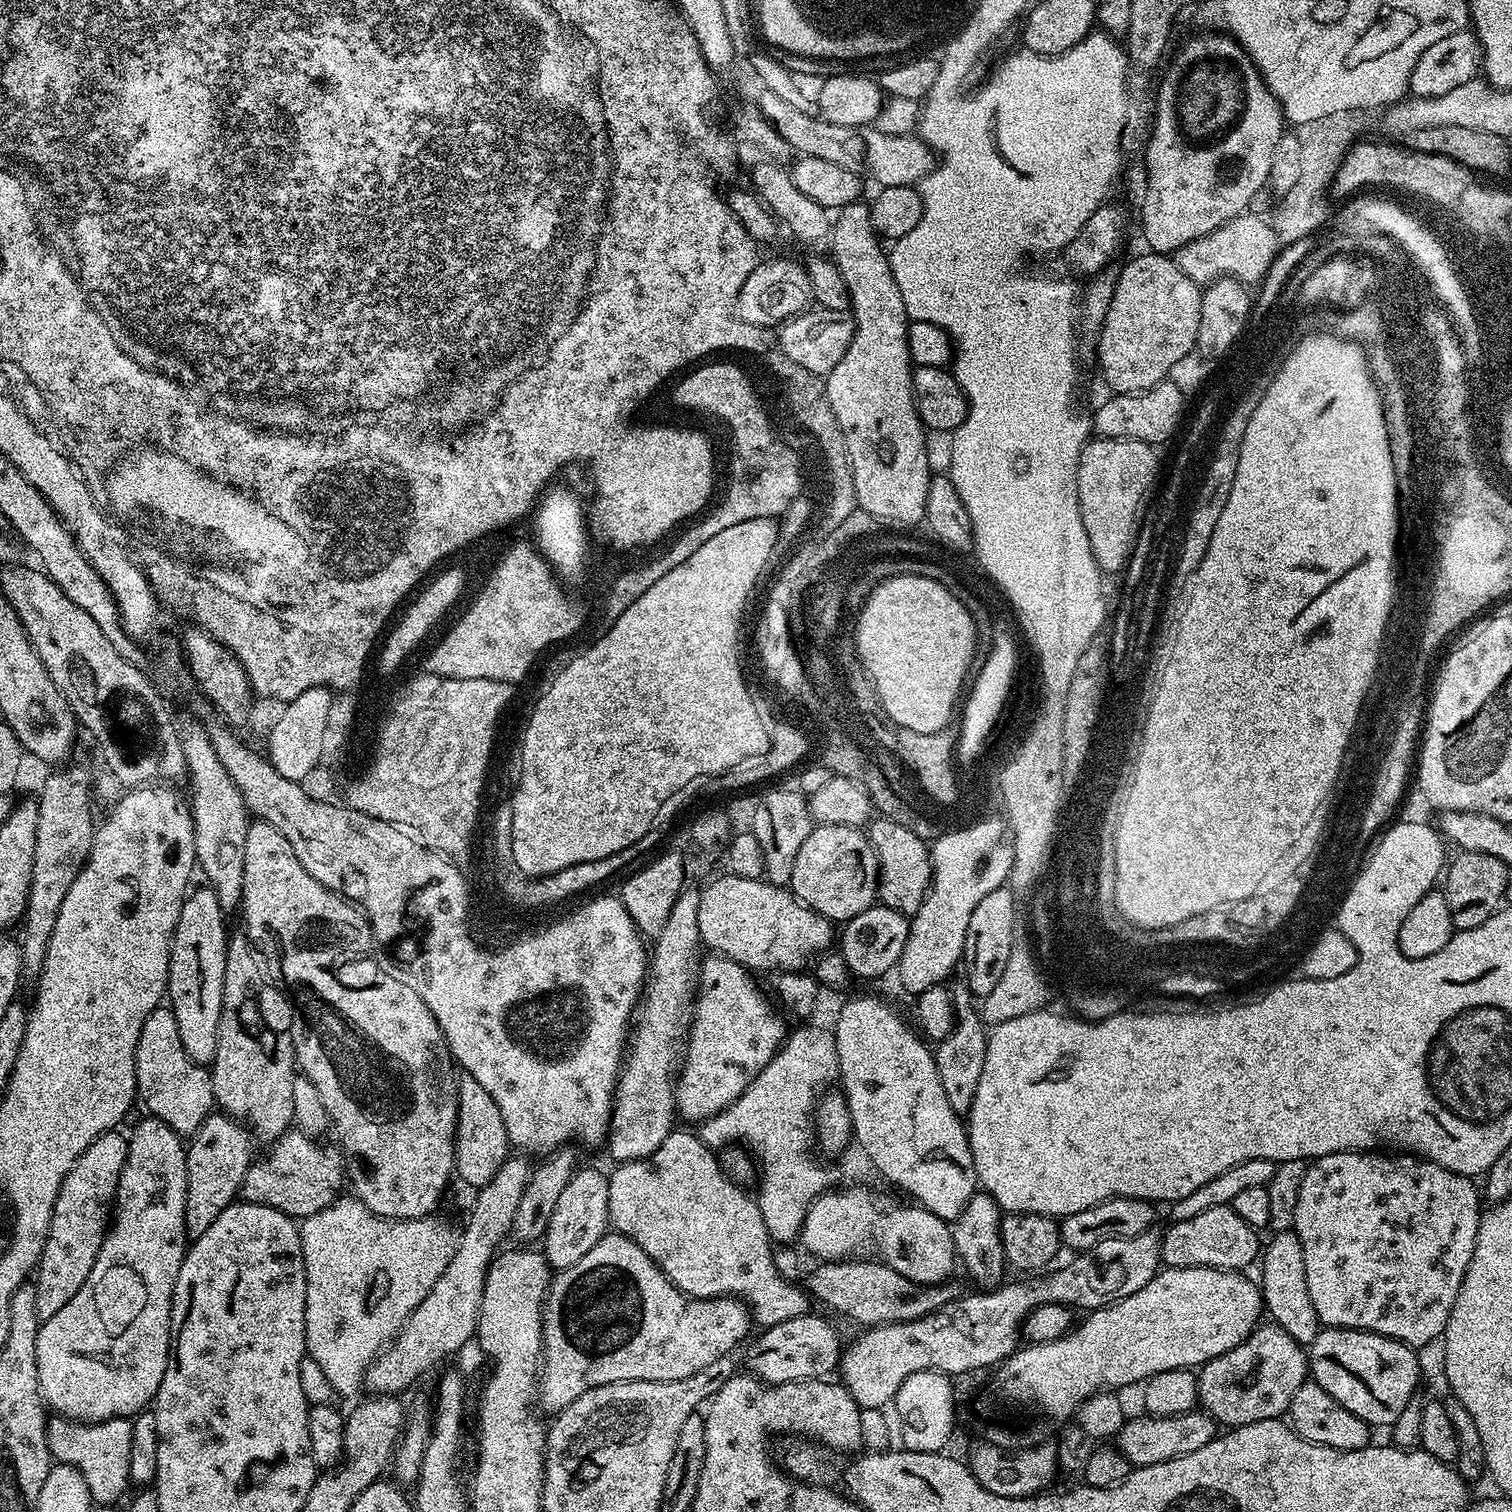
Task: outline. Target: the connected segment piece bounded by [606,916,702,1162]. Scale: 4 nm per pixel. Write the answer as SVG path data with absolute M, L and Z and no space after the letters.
M692 916L692 924L688 920L684 924L680 920L672 924L666 918L666 926L656 935L654 944L656 949L653 947L650 952L646 987L634 1013L612 1105L606 1149L616 1162L641 1160L654 1154L673 1132L672 1119L675 1121L678 1116L674 1077L679 1073L692 1023L698 961L702 956L698 916Z

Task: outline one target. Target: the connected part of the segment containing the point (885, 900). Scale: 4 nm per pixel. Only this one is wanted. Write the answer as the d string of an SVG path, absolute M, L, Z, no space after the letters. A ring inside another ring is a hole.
M876 818L867 825L866 835L876 852L876 861L880 863L878 877L878 900L890 910L898 910L904 916L911 917L922 906L924 895L932 886L932 854L925 837L914 834L906 826L902 826L893 820Z

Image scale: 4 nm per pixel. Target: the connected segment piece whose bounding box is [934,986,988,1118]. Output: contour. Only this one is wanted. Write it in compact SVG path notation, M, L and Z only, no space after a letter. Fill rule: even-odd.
M960 986L960 989L952 992L954 1009L952 1032L934 1048L938 1078L942 1078L942 1090L946 1090L946 1098L950 1101L950 1106L962 1118L967 1117L968 1111L972 1109L974 1094L978 1090L978 1078L982 1078L982 1062L986 1062L988 1045L986 1025L977 1005L972 1003L974 997L967 987Z

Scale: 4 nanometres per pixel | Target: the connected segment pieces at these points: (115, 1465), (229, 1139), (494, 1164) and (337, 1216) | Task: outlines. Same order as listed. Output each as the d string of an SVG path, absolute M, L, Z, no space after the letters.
M53 1415L47 1421L48 1448L52 1451L53 1461L68 1464L77 1468L86 1482L86 1490L90 1490L93 1505L116 1504L125 1499L124 1491L130 1488L130 1434L131 1419L119 1416L113 1420L98 1420L92 1423L66 1420L62 1416Z
M227 1114L207 1116L195 1136L191 1137L186 1151L186 1214L184 1230L189 1241L197 1240L210 1230L214 1218L222 1214L237 1199L242 1178L254 1162L253 1137L239 1120Z
M467 1074L459 1077L460 1097L456 1119L456 1167L455 1175L472 1190L479 1190L498 1174L498 1170L510 1159L510 1145L506 1134L506 1122L502 1122L502 1110L486 1094L485 1088Z
M344 1194L330 1206L318 1210L318 1214L310 1214L299 1221L300 1241L302 1242L302 1258L306 1270L306 1356L309 1361L316 1363L318 1371L324 1375L324 1380L340 1396L352 1396L364 1388L364 1372L372 1365L372 1361L395 1340L398 1333L404 1329L408 1316L415 1310L422 1298L430 1294L434 1282L442 1278L446 1266L456 1249L456 1240L452 1228L444 1220L436 1220L435 1215L424 1216L421 1220L387 1220L384 1216L376 1216L355 1195Z

